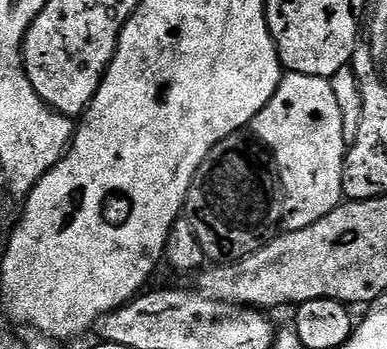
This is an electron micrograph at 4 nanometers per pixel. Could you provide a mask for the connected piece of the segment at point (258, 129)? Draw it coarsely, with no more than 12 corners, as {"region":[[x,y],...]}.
{"region":[[287,72],[252,118],[283,232],[344,203],[349,141],[328,77]]}

